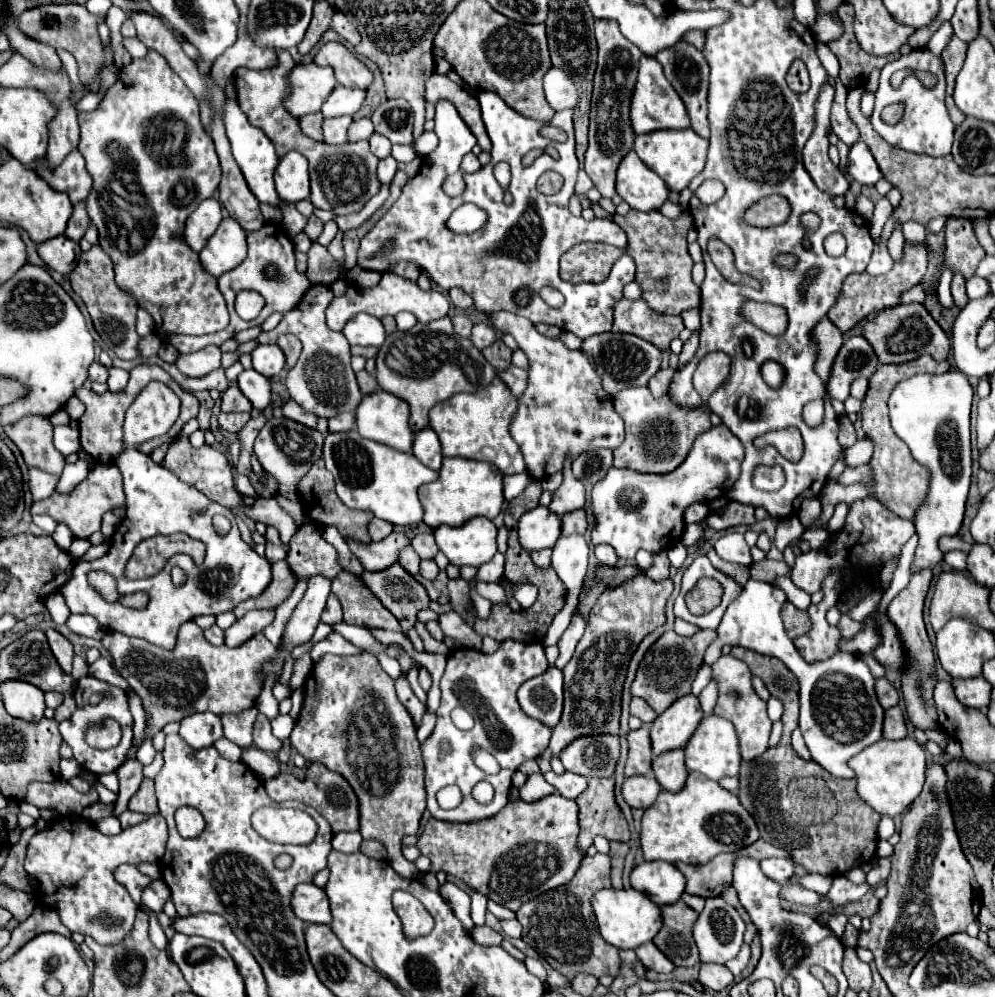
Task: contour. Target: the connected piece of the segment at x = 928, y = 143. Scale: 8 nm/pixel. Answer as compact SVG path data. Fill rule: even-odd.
M916 49L912 51L910 55L902 55L900 59L888 63L884 69L882 69L882 75L880 75L880 85L878 85L878 91L876 91L876 107L874 107L874 113L870 117L872 125L874 125L874 131L884 139L888 141L890 145L894 147L900 147L904 151L910 151L910 153L926 153L926 155L948 155L950 153L950 147L952 147L952 137L954 137L954 123L950 121L950 115L948 115L948 109L944 105L944 97L946 97L946 81L944 81L944 65L942 65L942 59L940 57L934 57L930 51L926 49ZM900 69L912 69L912 71L928 71L932 73L938 81L934 87L924 87L922 81L910 73L900 87L892 87L890 79L896 71ZM904 101L906 109L904 109L904 117L896 123L896 125L886 125L882 119L880 119L880 113L886 105L890 103L900 103Z

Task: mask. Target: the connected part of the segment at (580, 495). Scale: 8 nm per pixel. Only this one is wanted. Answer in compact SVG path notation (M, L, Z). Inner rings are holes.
M567 458L564 467L564 481L560 485L560 489L554 493L552 497L552 503L548 505L548 509L556 515L566 515L570 511L576 511L576 509L582 509L584 503L586 503L586 491L584 491L584 485L582 481L578 481L571 471L571 462Z

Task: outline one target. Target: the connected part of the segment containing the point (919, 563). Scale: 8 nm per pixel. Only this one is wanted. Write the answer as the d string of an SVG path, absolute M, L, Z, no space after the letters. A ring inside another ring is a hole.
M950 369L942 375L914 375L896 385L890 395L890 419L894 433L910 447L912 457L926 465L930 471L930 487L924 505L916 509L916 533L920 537L918 549L910 567L912 571L934 569L942 559L938 549L938 537L956 535L962 519L964 505L970 487L972 459L970 459L970 403L972 403L972 385L966 375Z

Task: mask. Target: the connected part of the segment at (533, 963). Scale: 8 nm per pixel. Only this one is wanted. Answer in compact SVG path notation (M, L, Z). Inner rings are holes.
M526 957L524 963L526 963L526 969L528 969L532 975L536 975L536 977L542 979L542 981L546 981L546 969L544 969L544 965L542 965L538 959Z

